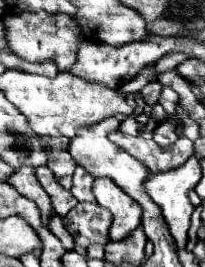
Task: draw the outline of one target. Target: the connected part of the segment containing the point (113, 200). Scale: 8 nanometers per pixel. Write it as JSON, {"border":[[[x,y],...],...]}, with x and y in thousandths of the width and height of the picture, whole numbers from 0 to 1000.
{"border":[[[522,663],[463,670],[454,723],[473,738],[473,760],[532,783],[551,805],[551,843],[532,858],[541,903],[610,895],[688,835],[688,775]]]}

